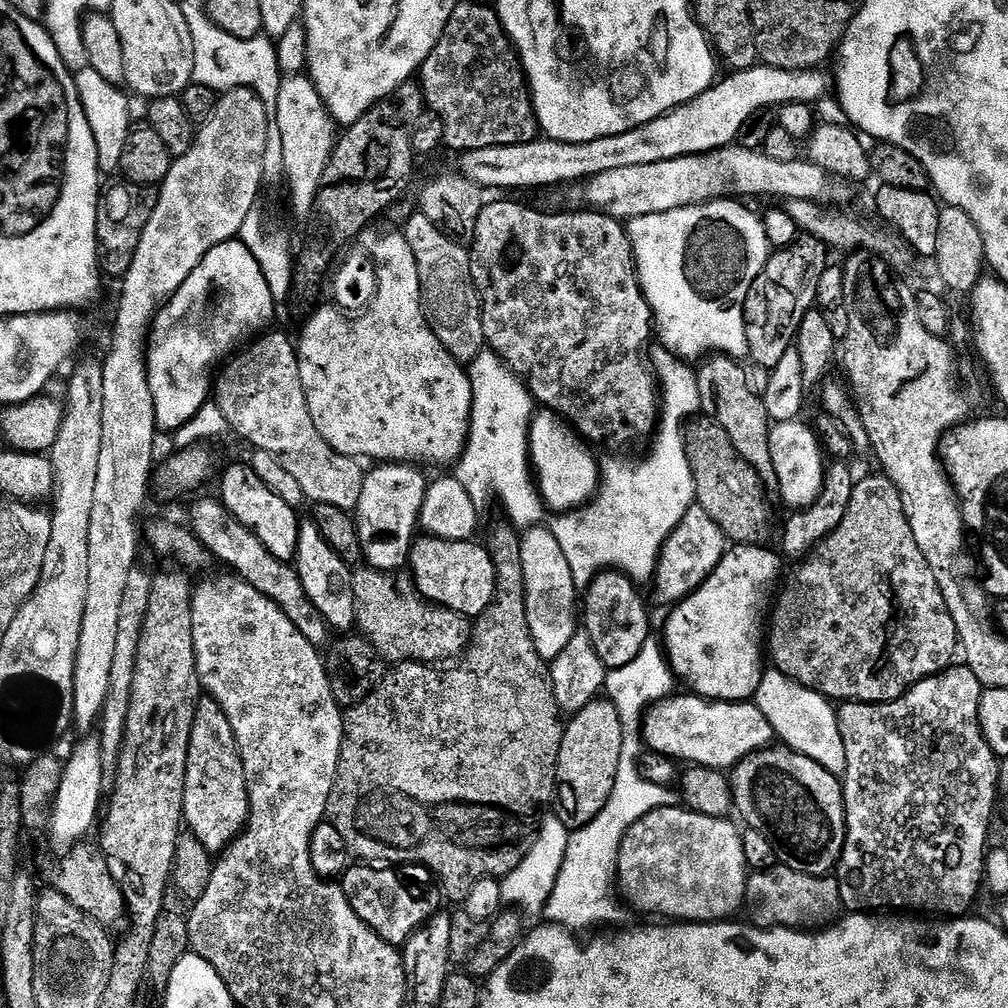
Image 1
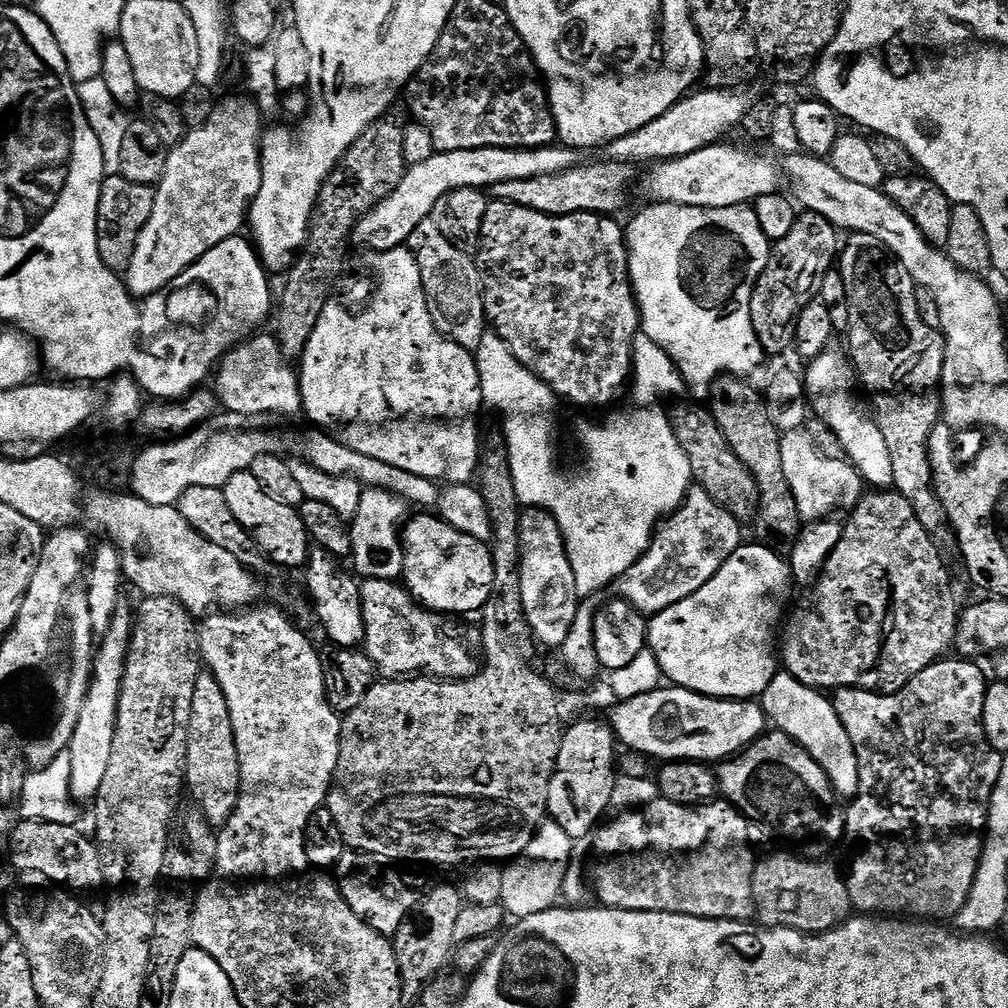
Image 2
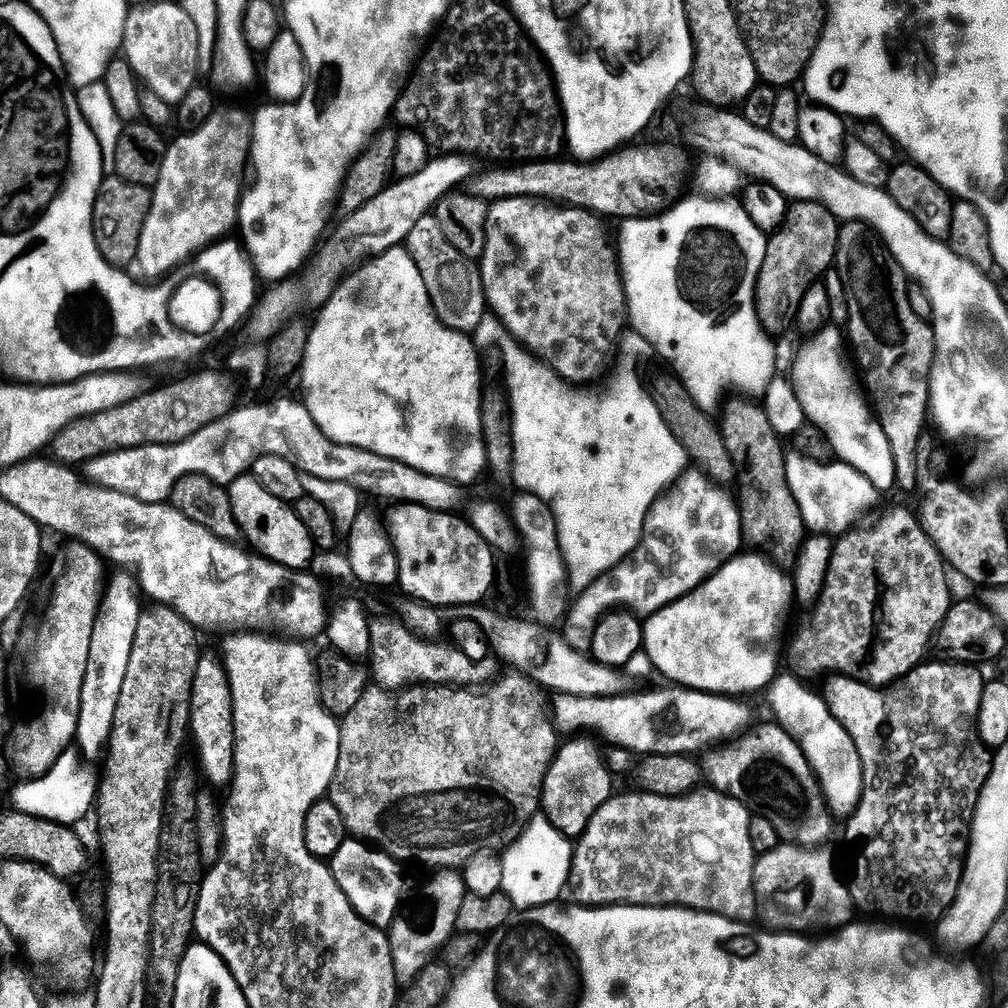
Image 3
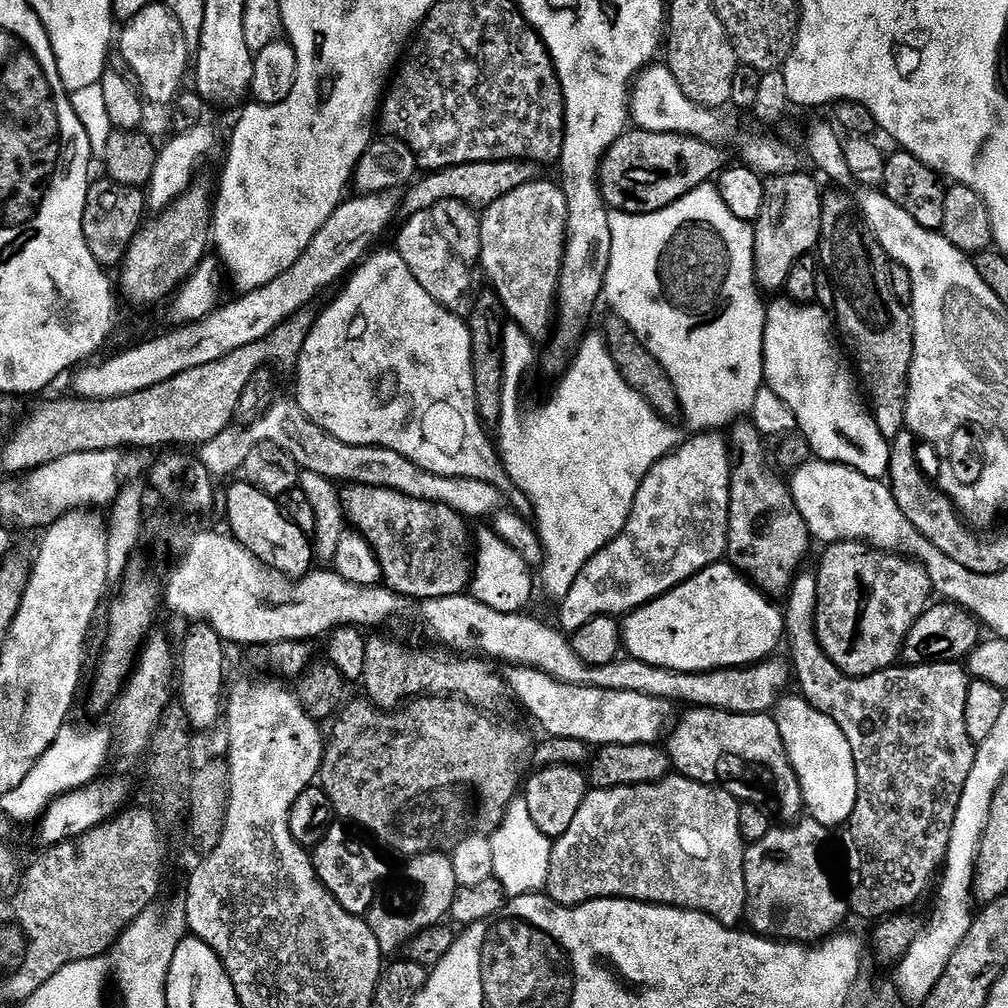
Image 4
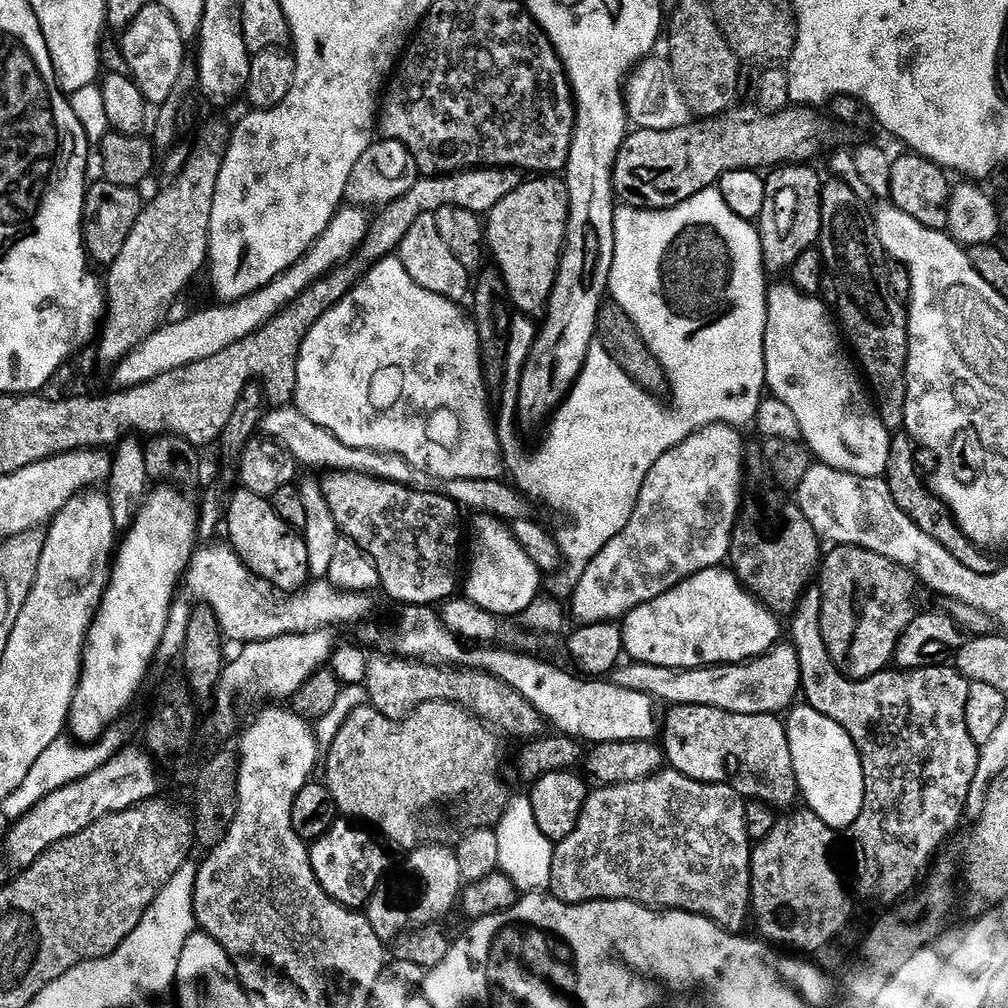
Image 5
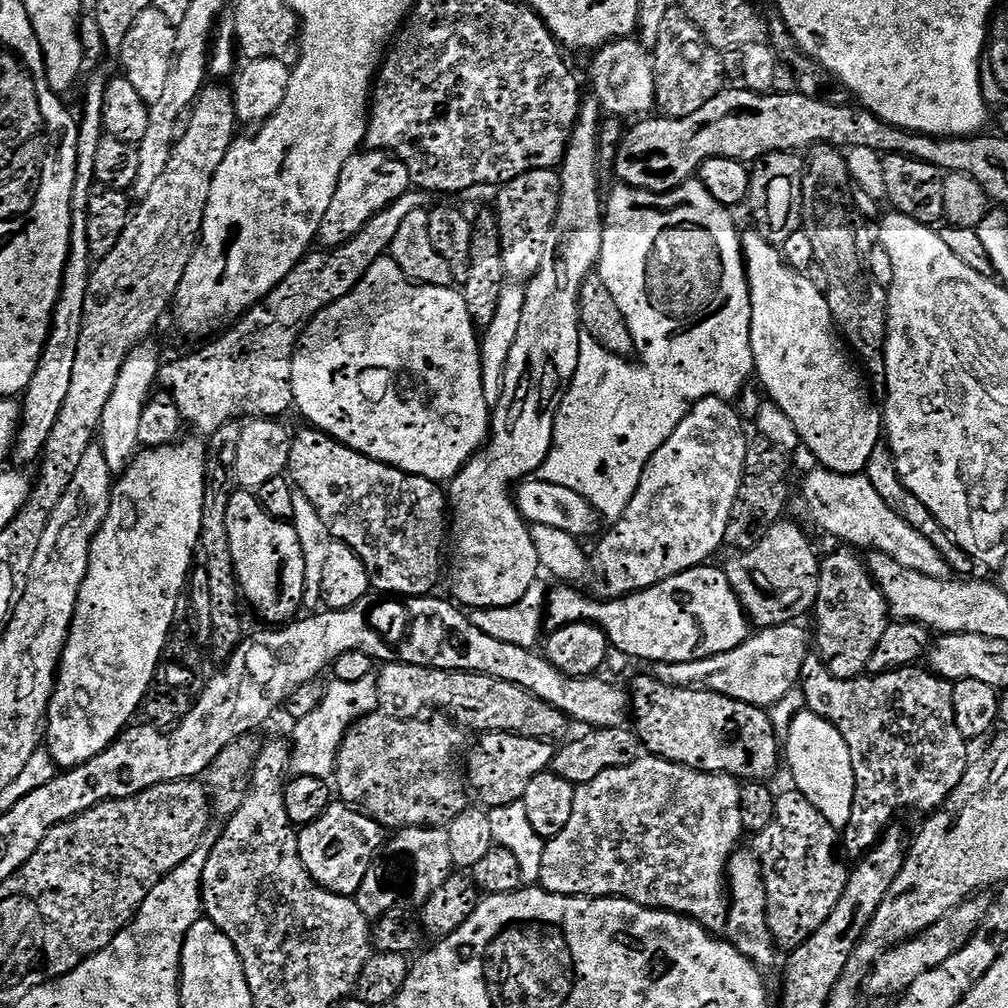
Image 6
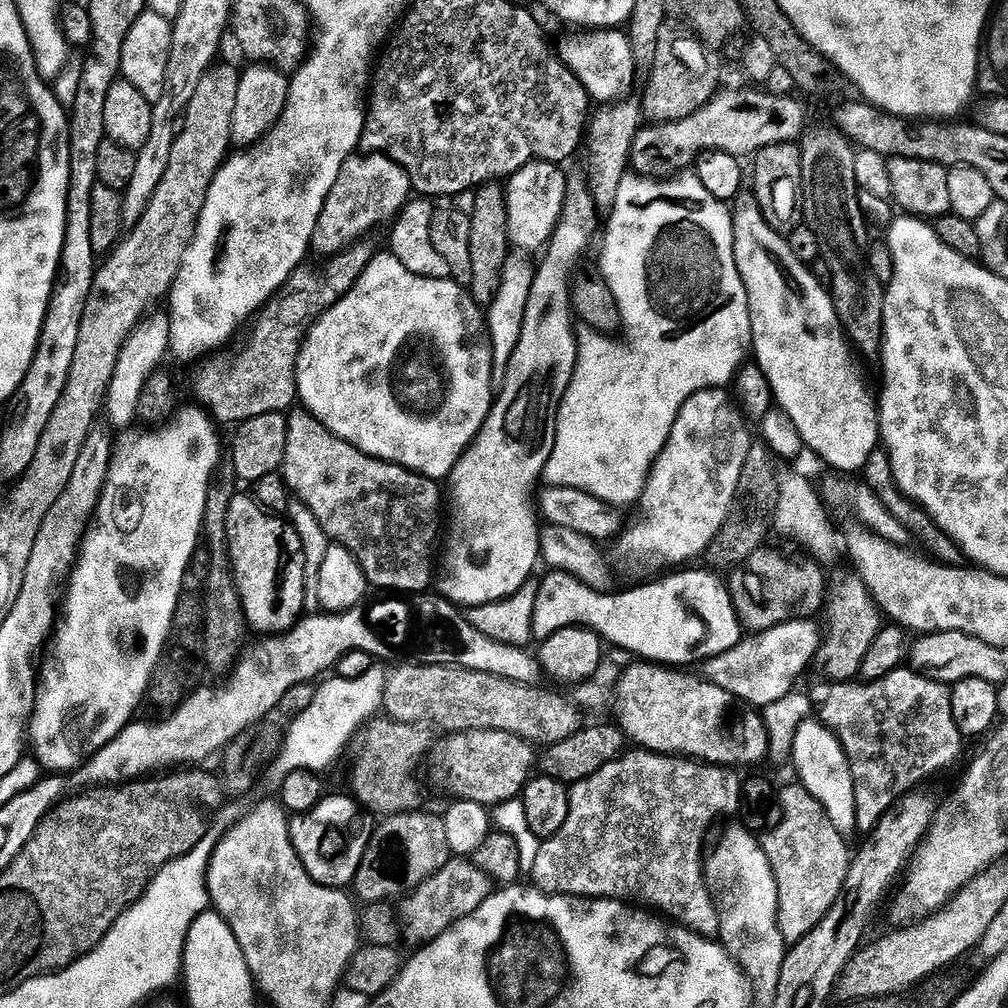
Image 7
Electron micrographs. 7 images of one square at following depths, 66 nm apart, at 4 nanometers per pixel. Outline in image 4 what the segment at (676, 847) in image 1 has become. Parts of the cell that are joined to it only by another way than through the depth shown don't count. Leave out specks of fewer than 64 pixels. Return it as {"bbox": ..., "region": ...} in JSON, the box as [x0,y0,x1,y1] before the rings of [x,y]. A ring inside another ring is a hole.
{"bbox":[551,779,748,928],"region":[[[663,779],[659,784],[589,791],[576,815],[578,831],[564,881],[556,889],[551,889],[551,899],[568,908],[588,904],[591,900],[641,900],[644,904],[702,912],[727,928],[737,927],[748,910],[748,891],[746,878],[740,880],[740,876],[732,876],[728,864],[732,864],[732,868],[741,868],[740,845],[746,842],[745,833],[741,828],[728,828],[728,832],[724,832],[724,828],[704,828],[708,820],[696,820],[696,816],[700,816],[700,800],[696,800],[696,796],[704,796],[704,792],[692,788],[695,782],[668,784]]]}

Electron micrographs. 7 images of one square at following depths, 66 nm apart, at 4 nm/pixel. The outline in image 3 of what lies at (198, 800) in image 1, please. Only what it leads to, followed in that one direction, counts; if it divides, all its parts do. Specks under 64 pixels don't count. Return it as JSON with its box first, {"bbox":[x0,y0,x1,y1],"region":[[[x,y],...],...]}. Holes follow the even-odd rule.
{"bbox":[190,654,236,785],"region":[[[208,654],[201,655],[198,670],[194,674],[192,687],[192,719],[190,736],[196,739],[196,752],[200,755],[198,768],[203,779],[212,784],[231,785],[236,771],[236,731],[234,730],[234,710],[232,691],[228,682],[228,671],[223,663]]]}

